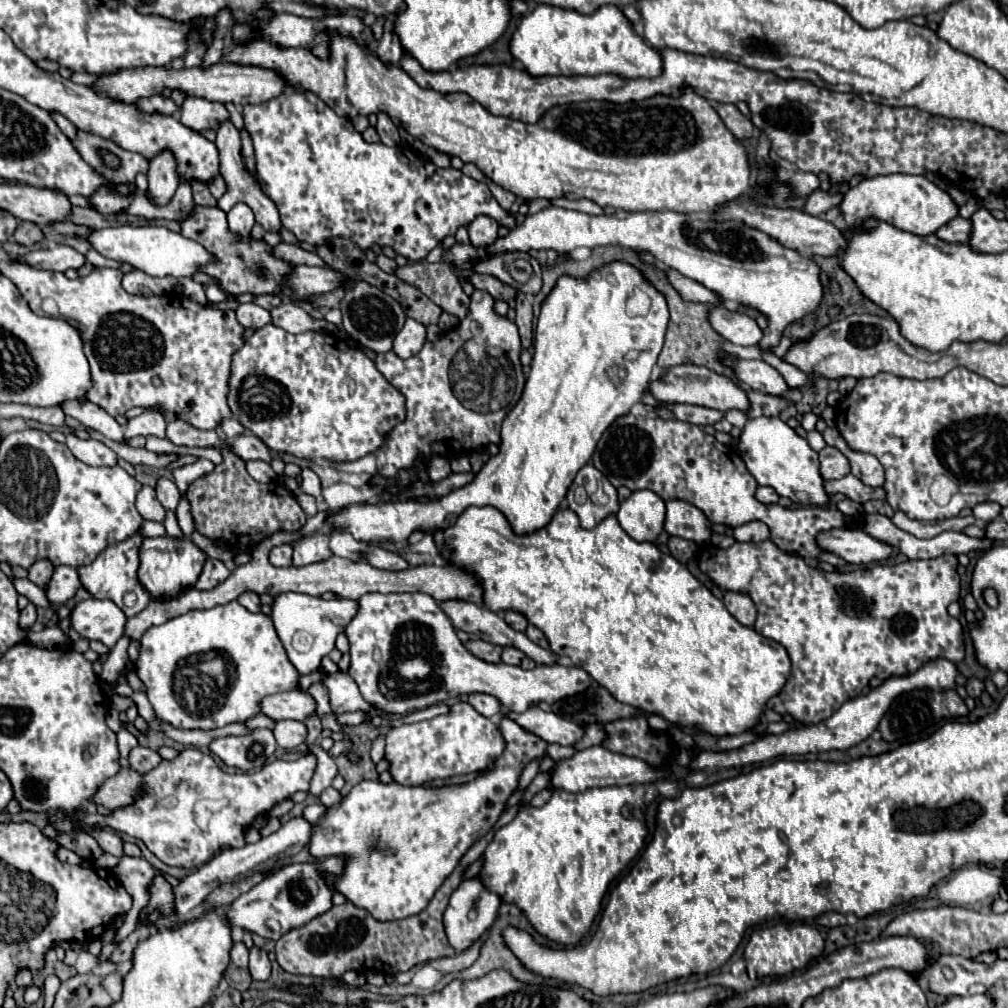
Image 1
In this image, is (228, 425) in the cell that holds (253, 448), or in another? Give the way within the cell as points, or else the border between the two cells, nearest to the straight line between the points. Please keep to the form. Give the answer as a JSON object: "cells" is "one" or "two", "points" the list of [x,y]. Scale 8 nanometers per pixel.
{"cells":"two","points":[[232,443],[237,437],[239,437],[239,435],[243,435],[243,433],[246,432]]}

